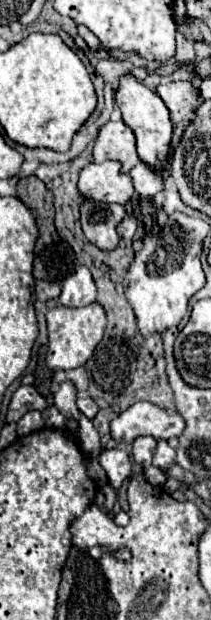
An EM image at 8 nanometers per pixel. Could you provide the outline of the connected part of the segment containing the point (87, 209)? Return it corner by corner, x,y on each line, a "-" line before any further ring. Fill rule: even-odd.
85,199
81,205
81,225
85,237
99,249
111,251
119,243
117,225
123,221
123,205
107,205

